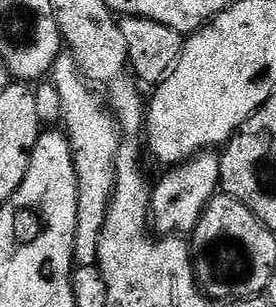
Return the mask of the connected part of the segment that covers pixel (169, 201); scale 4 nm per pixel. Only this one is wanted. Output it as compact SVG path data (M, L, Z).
M212 150L201 151L193 156L192 159L186 159L183 163L178 163L161 180L154 182L151 187L149 197L149 217L151 227L158 236L161 237L185 237L195 229L199 223L199 217L203 209L210 203L214 195L218 194L221 185L221 156Z

